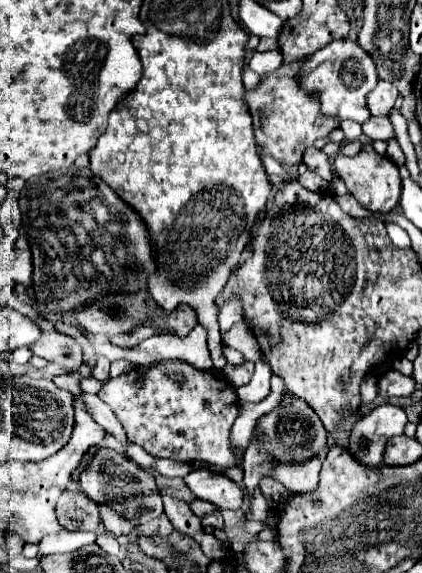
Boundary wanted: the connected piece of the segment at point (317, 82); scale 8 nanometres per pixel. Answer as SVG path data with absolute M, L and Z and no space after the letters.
M337 39L325 45L323 49L315 51L301 69L301 85L309 91L321 93L321 111L325 115L335 115L339 119L353 119L363 123L369 117L367 109L367 93L377 85L375 63L371 55L363 51L351 39Z

